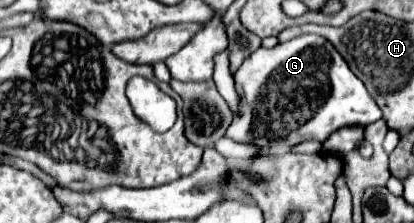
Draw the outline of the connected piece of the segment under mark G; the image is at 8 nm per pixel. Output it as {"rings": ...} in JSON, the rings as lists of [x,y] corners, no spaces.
{"rings":[[[305,34],[273,48],[259,48],[245,58],[233,78],[241,98],[239,114],[233,114],[233,122],[225,132],[225,138],[233,142],[285,150],[301,142],[323,142],[343,126],[367,126],[381,118],[381,110],[363,82],[323,36]]]}

